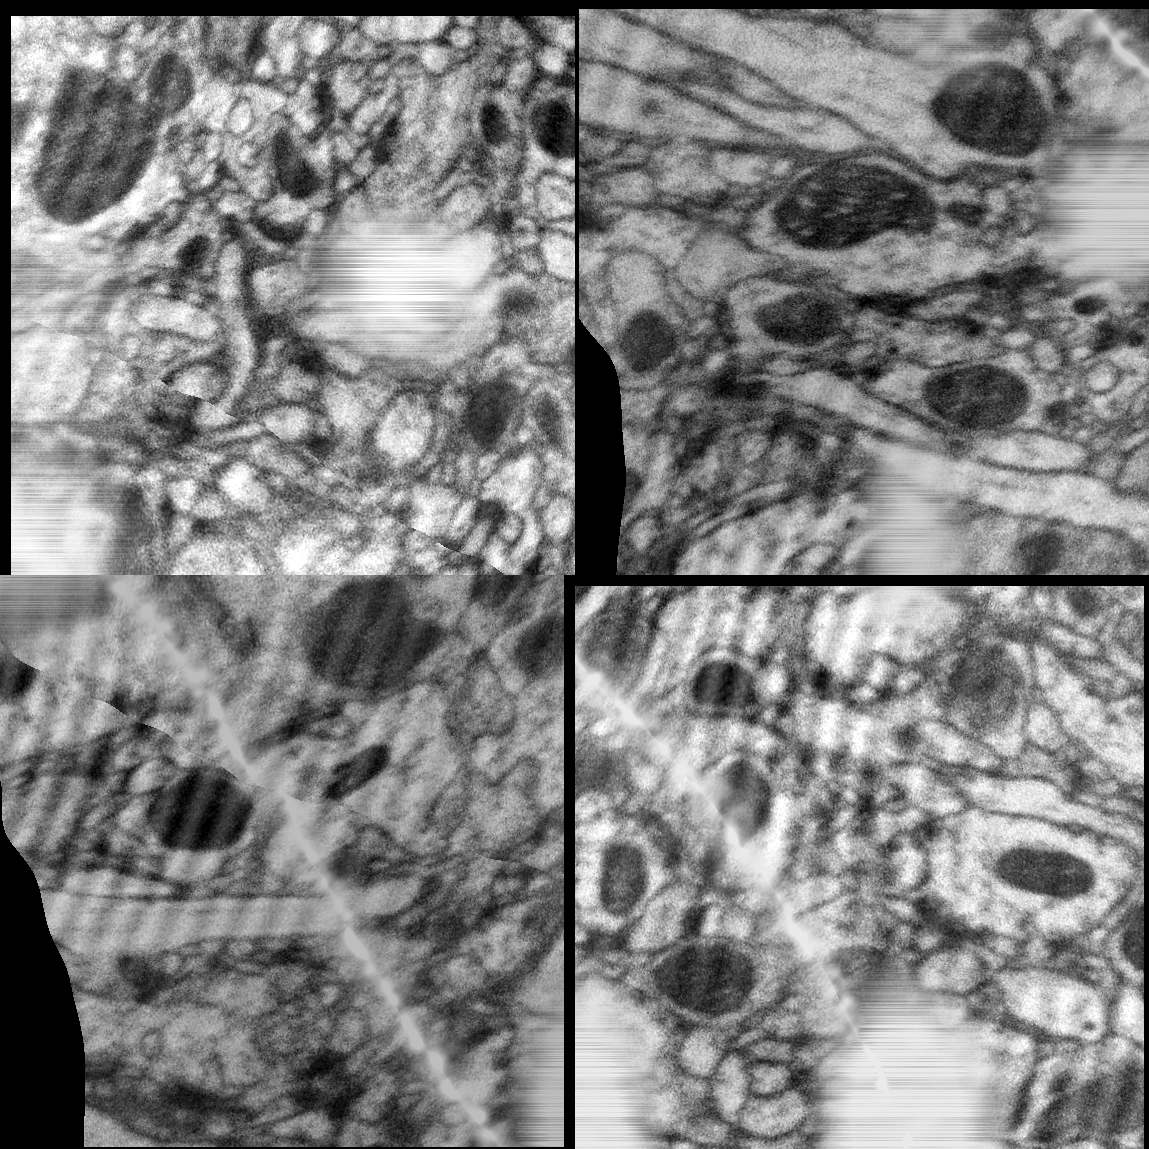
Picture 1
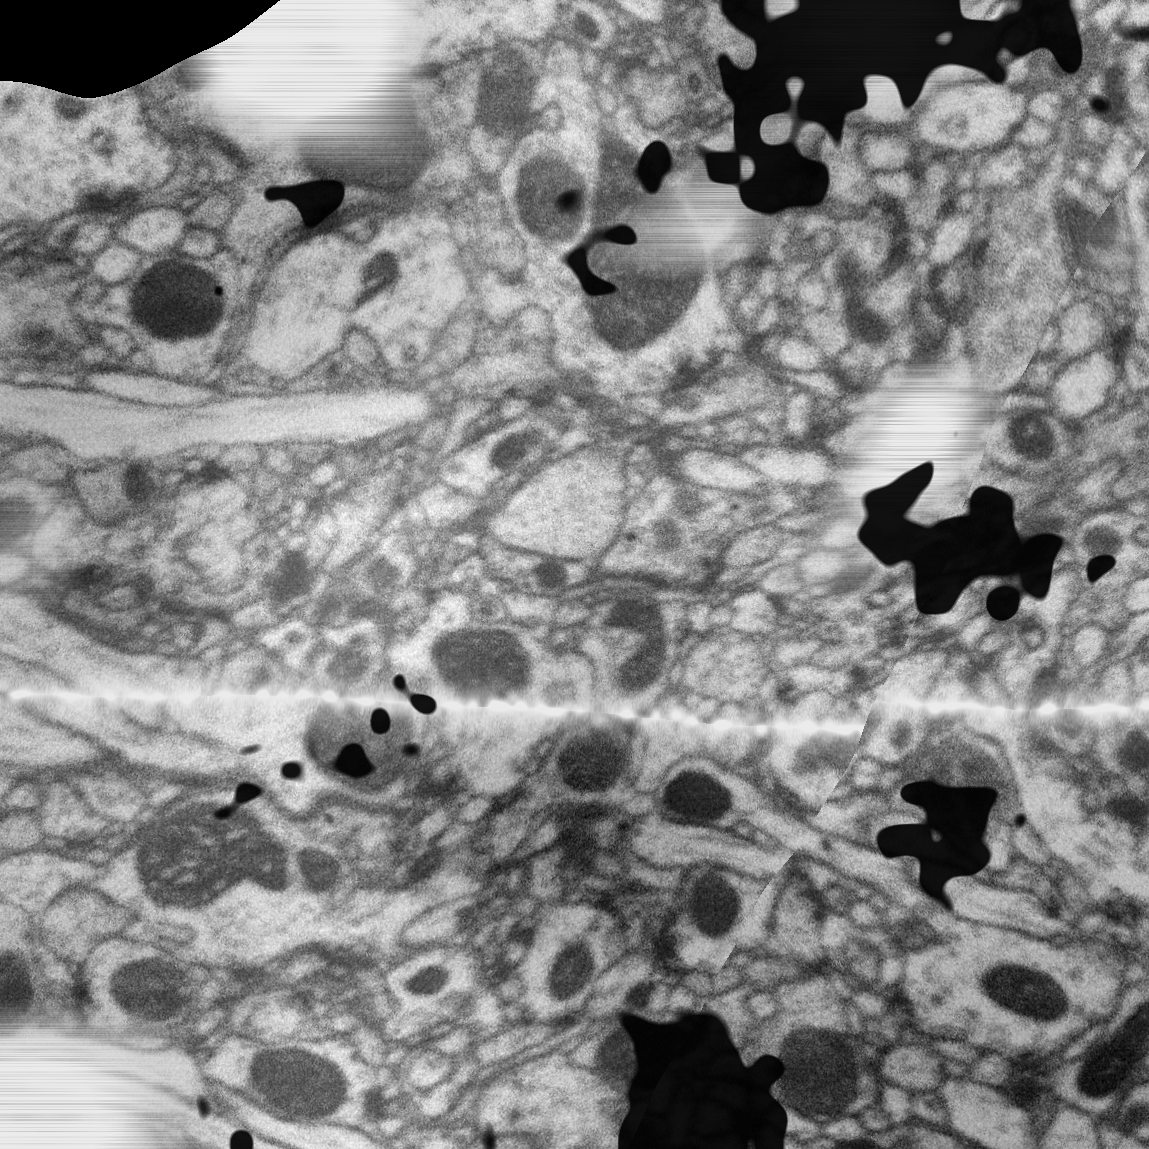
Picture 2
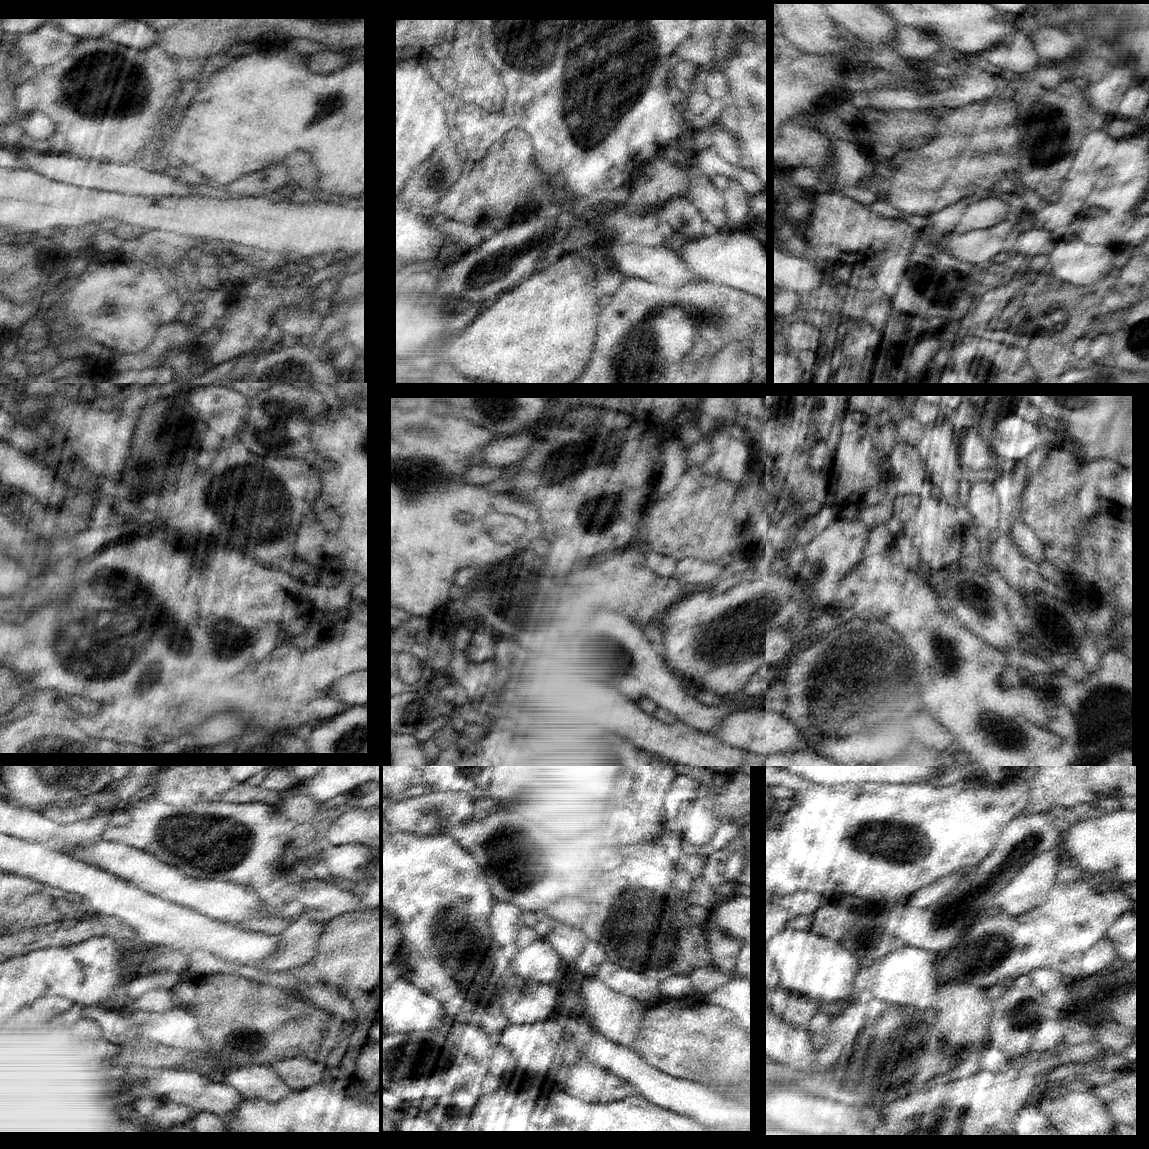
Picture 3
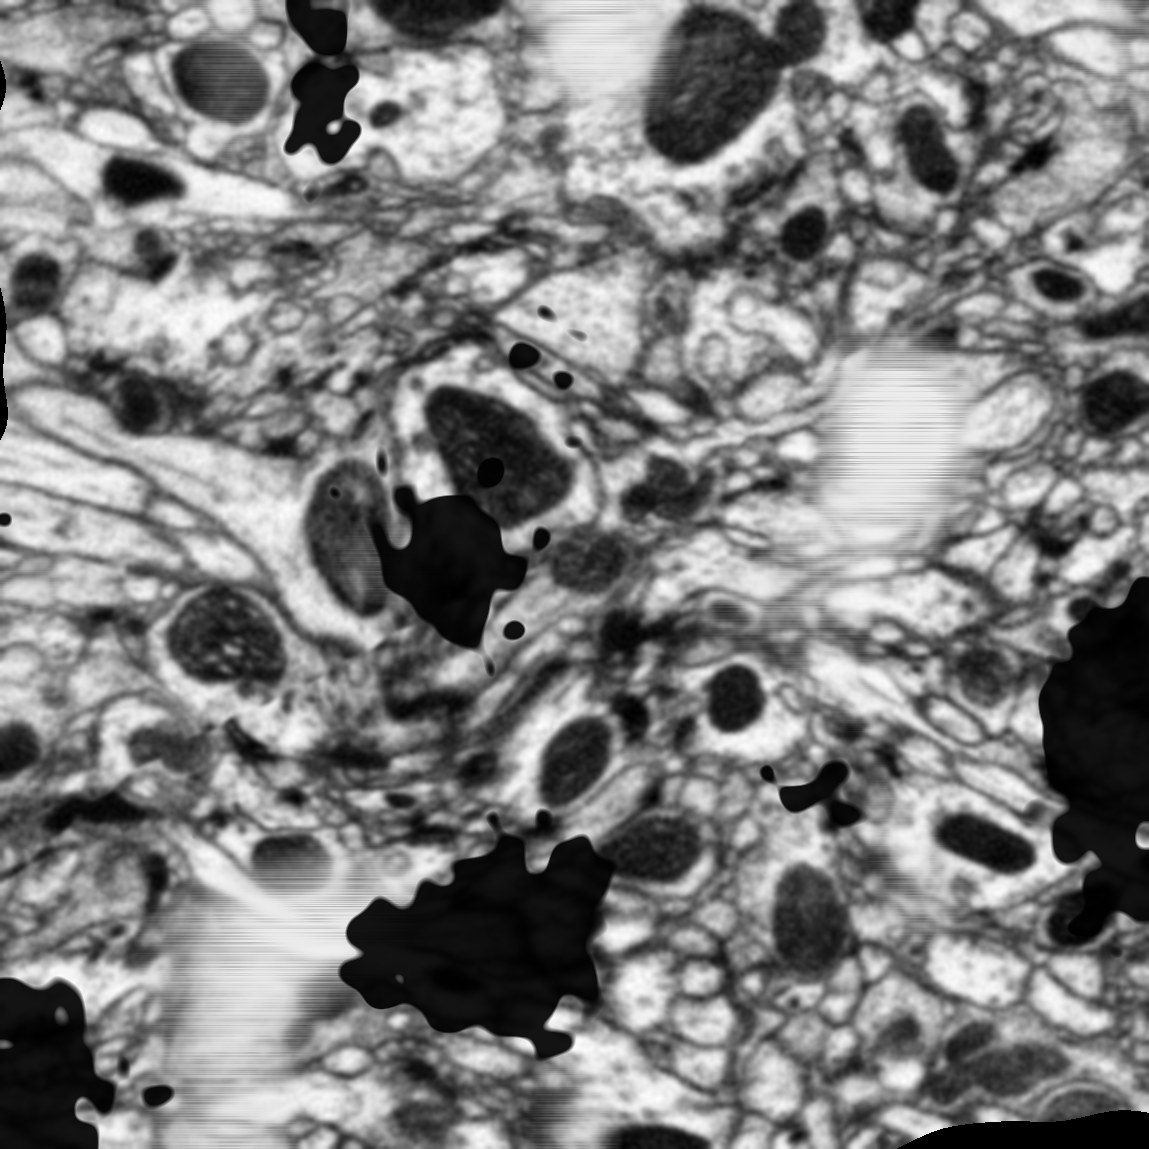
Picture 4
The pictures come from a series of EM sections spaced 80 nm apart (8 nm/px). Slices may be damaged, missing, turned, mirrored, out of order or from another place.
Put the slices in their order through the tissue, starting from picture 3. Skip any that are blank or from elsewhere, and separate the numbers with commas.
3, 2, 1, 4

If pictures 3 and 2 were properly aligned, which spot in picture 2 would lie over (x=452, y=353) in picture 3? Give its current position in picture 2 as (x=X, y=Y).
(x=499, y=527)

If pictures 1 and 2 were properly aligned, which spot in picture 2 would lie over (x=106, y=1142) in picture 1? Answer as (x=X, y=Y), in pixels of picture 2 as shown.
(x=73, y=649)

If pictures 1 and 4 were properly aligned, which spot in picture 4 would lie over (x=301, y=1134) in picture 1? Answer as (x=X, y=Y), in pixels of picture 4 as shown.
(x=288, y=409)

